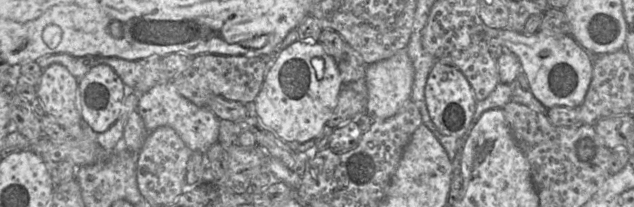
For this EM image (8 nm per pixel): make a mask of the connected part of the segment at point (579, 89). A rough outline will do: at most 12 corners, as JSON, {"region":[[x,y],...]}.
{"region":[[485,27],[547,109],[577,108],[594,58],[572,36]]}

